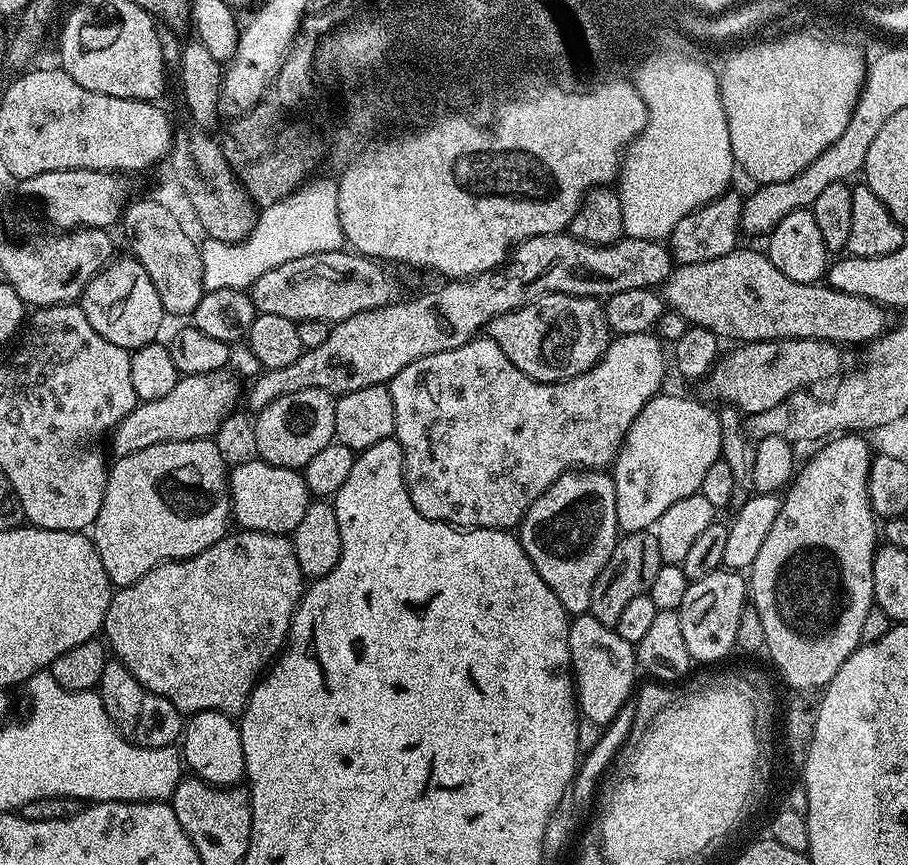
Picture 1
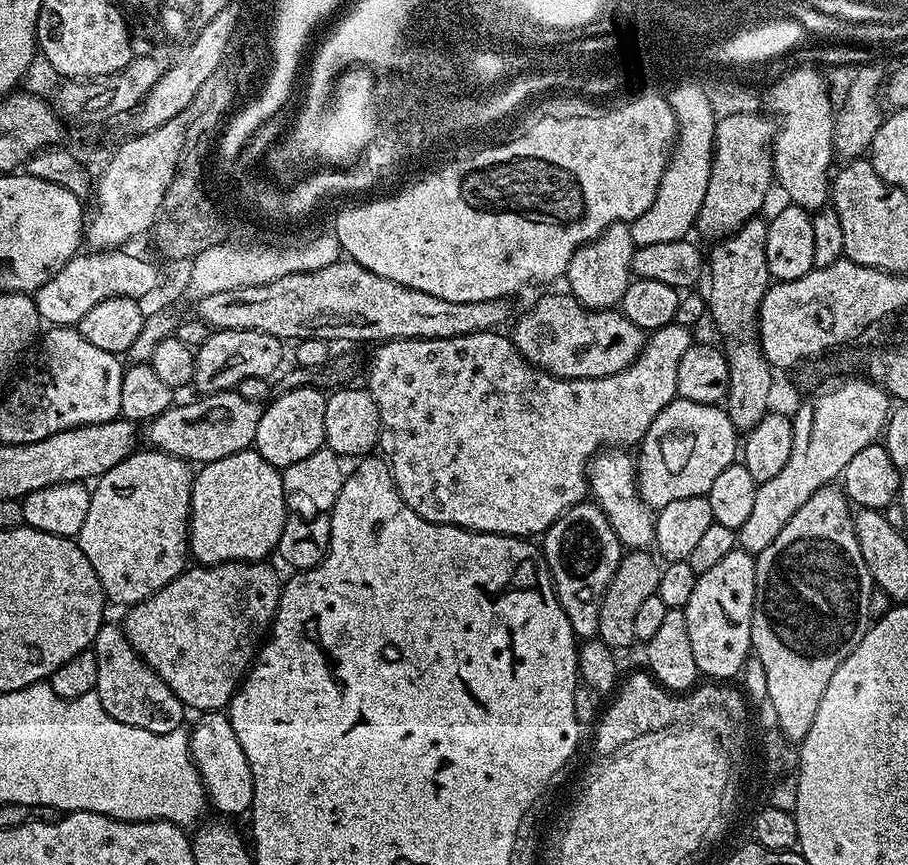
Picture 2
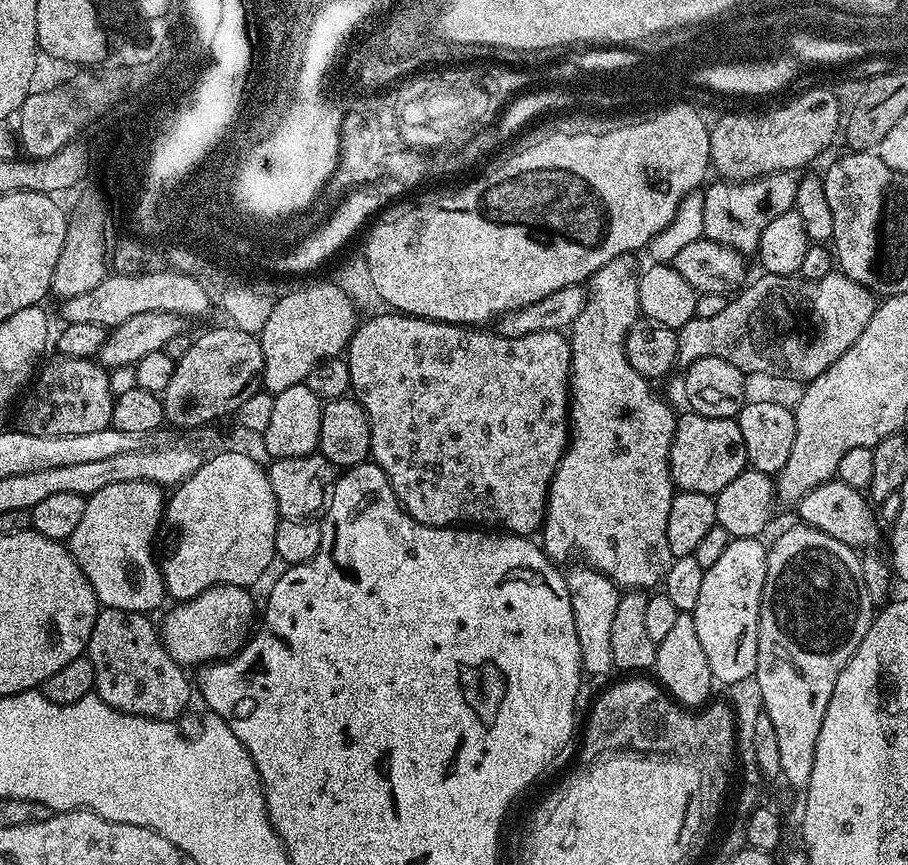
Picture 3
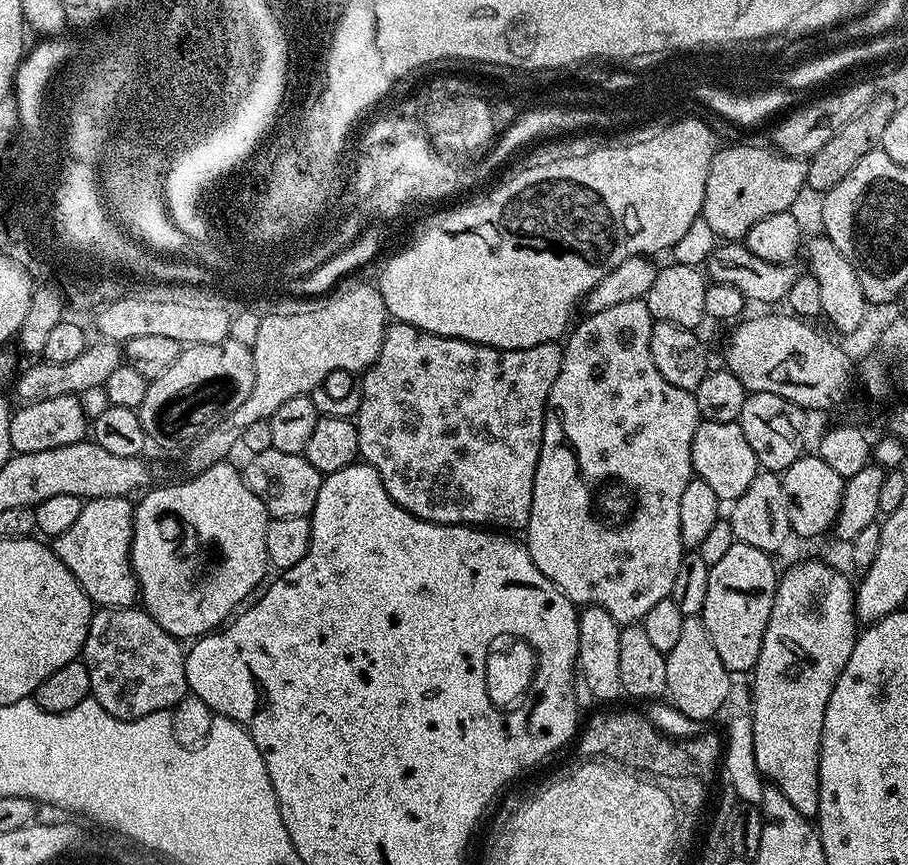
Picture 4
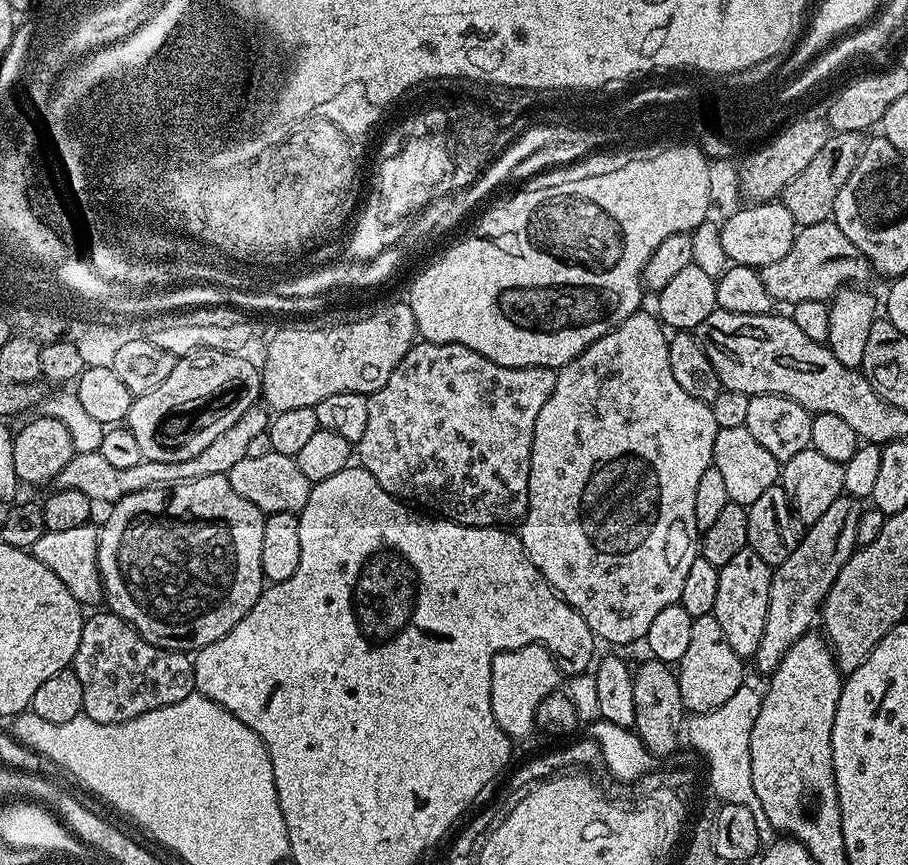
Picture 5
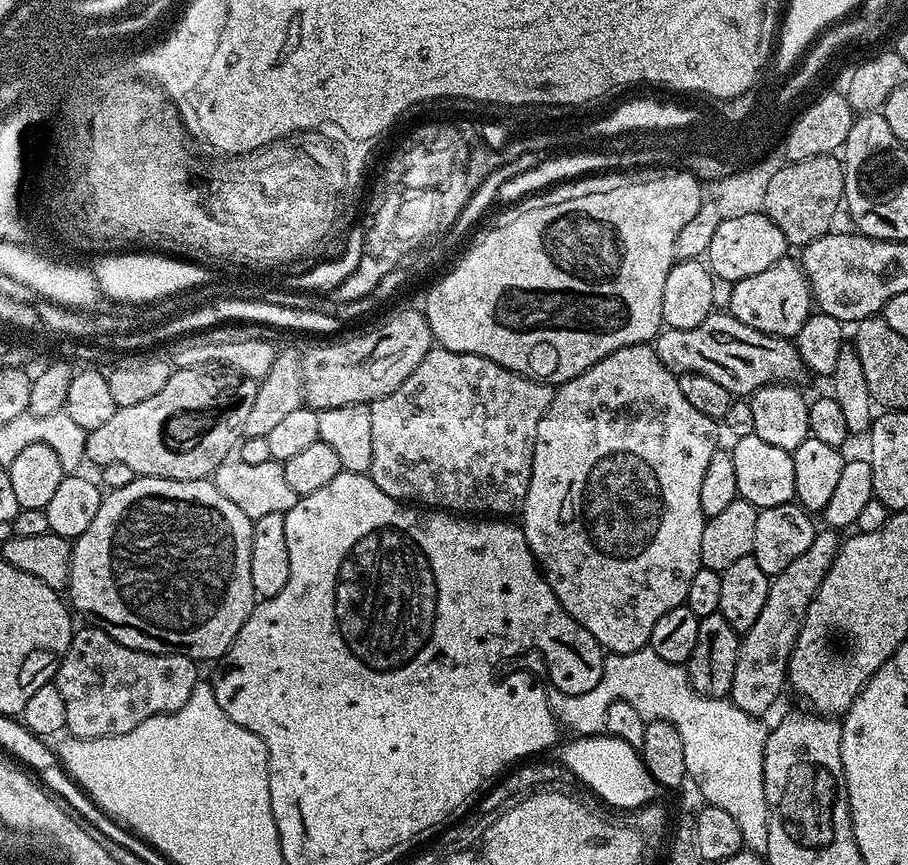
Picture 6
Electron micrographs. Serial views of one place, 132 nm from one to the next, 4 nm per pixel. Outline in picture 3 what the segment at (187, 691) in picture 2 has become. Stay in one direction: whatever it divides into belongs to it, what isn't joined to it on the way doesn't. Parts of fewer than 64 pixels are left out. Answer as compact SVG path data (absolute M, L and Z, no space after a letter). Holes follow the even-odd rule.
M214 586L204 592L199 592L194 598L172 606L176 608L170 609L165 614L164 621L159 621L158 624L160 639L164 641L170 658L174 658L174 662L185 669L192 670L192 667L195 669L197 666L207 666L235 656L244 647L254 628L252 615L255 612L257 615L258 604L256 608L255 602L252 601L252 594L249 589L239 588L238 586Z

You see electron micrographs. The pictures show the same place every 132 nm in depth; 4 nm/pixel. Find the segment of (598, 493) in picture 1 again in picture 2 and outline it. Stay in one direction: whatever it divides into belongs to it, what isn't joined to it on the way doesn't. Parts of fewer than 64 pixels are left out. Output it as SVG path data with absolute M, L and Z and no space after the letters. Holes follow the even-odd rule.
M595 502L570 506L542 533L542 551L552 573L556 597L577 638L592 638L598 630L598 610L622 555L620 539L614 534L606 514Z

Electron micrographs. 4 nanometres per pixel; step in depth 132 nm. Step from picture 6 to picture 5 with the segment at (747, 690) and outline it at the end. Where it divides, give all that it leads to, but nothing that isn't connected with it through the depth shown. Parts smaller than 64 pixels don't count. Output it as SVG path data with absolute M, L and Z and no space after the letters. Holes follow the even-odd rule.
M849 494L840 496L818 522L807 525L794 554L790 554L786 562L775 565L770 582L770 606L766 610L766 630L762 630L762 642L758 642L754 657L758 671L771 674L778 662L782 662L786 650L815 625L812 624L815 620L817 623L830 586L834 586L842 566L846 566L858 547L856 535L861 511L859 499Z

